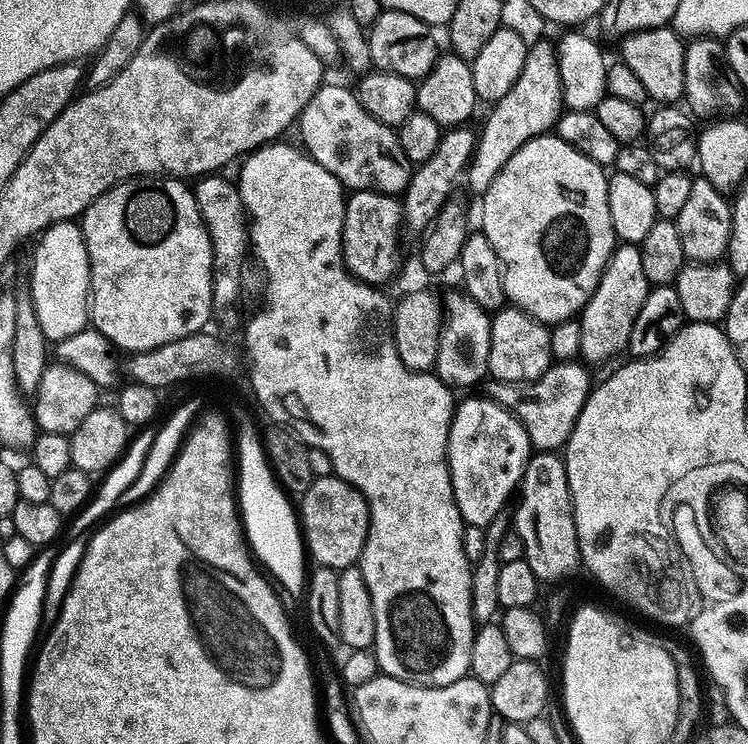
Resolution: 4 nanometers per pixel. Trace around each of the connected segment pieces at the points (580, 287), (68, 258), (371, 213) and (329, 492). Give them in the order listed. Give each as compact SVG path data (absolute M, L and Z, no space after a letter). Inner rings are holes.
M545 134L526 142L494 177L482 195L482 233L500 261L501 282L509 305L521 308L545 326L571 320L583 312L618 241L610 222L608 176L601 165L574 150L562 137Z
M58 220L48 225L39 233L35 241L36 253L32 256L32 301L38 314L38 326L42 326L42 334L48 342L59 342L78 334L90 324L90 262L84 241L84 229L72 220Z
M353 191L344 205L344 233L340 247L344 266L366 284L378 286L389 274L394 260L394 238L398 222L402 219L402 204L395 195L380 192Z
M333 474L317 476L298 500L302 539L317 565L343 570L359 565L368 537L368 504L352 484Z

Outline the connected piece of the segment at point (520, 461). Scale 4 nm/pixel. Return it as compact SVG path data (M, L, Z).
M483 395L476 396L473 400L464 400L455 405L452 413L452 425L450 426L450 434L448 435L448 469L452 475L452 489L454 490L454 498L456 499L456 505L460 511L460 516L464 519L465 525L473 524L478 526L481 530L485 529L500 510L502 510L508 503L508 499L513 499L514 493L519 489L520 480L524 477L524 467L528 465L529 456L533 455L534 449L531 444L530 438L527 436L527 432L524 429L522 422L515 416L512 411L508 411L495 400L485 398Z

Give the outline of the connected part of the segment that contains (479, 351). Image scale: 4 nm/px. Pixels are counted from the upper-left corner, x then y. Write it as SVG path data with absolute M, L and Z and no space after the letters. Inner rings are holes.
M467 295L463 297L462 302L472 312L460 312L459 306L454 301L445 301L438 354L434 365L435 375L456 390L468 388L481 379L480 384L489 375L488 363L490 362L492 316Z

